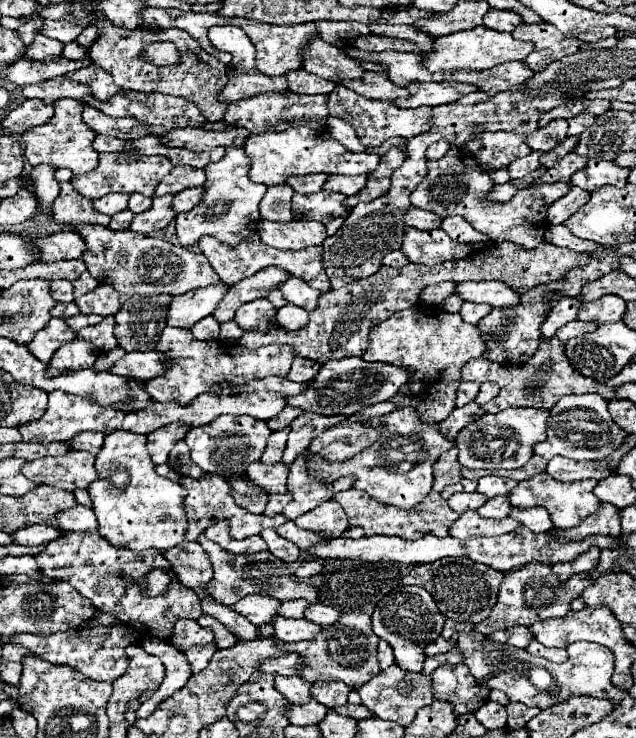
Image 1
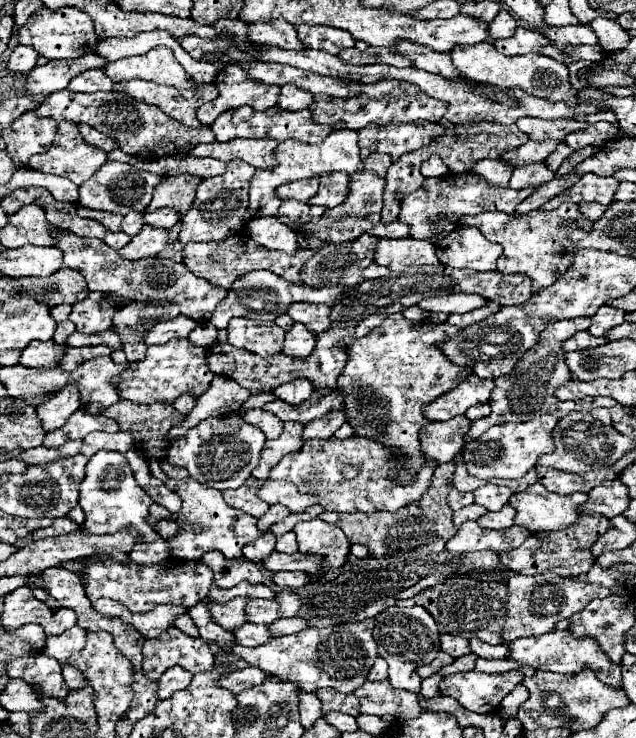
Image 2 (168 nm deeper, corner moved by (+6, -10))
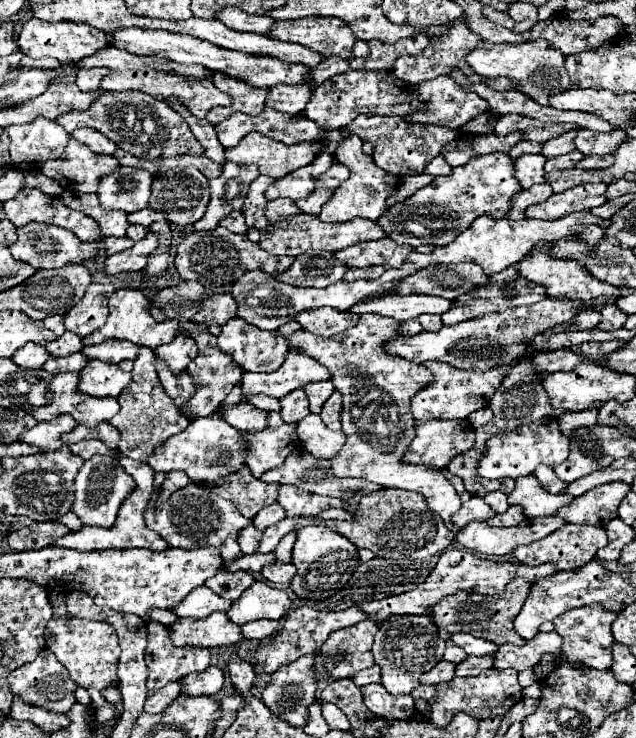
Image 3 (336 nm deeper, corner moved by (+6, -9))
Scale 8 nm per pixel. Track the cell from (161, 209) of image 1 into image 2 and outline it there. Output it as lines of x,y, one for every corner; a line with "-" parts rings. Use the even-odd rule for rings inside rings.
143,226
143,230
131,238
127,246
119,250
121,258
127,260
143,260
143,258
155,258
167,244
167,232
161,228

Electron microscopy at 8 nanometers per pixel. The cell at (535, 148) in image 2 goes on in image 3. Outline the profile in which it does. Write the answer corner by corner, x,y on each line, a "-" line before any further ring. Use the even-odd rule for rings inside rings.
567,131
561,137
555,137
555,139
549,139
549,141
541,143
541,147
543,147
541,153
551,159
551,157
557,157
557,155
563,155
563,153
573,151
575,149
575,145
573,145
575,135
577,135
577,131

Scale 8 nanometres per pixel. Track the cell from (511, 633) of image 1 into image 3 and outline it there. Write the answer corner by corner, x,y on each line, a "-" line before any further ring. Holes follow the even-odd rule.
457,633
457,635
451,635
453,643
457,643
459,647
465,649
467,655
493,655
497,653
497,645
493,645
491,641
485,641
485,639
479,639
479,637
473,637
469,633

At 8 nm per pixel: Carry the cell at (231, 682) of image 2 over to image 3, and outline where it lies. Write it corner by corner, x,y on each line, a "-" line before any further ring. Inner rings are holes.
211,665
209,669
201,673
191,673
189,677
183,677
183,689
185,695
215,695
223,689
225,673
223,669

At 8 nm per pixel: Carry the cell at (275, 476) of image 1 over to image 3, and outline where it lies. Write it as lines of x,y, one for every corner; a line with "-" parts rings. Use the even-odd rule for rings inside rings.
281,485
277,503
287,511
287,517
315,517
319,511
329,507
347,507
345,501
305,493
293,485

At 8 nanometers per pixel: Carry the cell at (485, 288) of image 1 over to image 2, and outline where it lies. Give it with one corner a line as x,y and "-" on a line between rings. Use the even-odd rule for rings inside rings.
443,294
443,296
431,296
431,298
423,298
421,302
417,302
419,308
427,310
427,312
445,312
445,314
455,314
455,312
469,312
475,308
481,308
487,300
479,298
475,294

